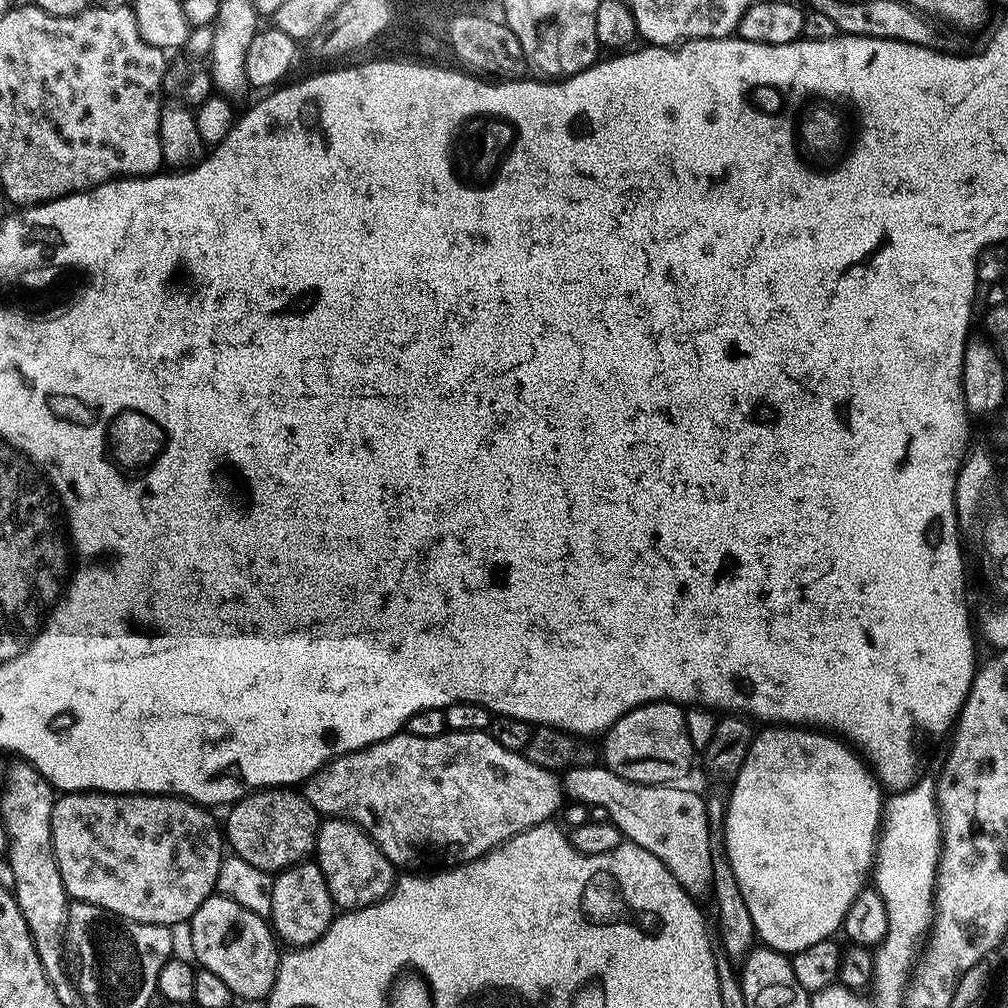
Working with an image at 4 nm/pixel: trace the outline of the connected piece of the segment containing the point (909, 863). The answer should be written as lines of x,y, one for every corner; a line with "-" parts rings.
917,779
910,788
887,797
882,813
882,835
874,861
874,888
885,903
886,938
877,947
873,964
876,990
886,1002
896,1002
907,989
914,950
935,919
936,870
940,867
942,817
936,802
936,780

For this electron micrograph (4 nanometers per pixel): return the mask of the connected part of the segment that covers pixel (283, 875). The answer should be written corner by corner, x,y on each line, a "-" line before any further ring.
315,862
291,864
275,873
272,881
272,912
270,924
275,935
288,946
315,944
326,934
334,919
332,895
326,886
326,878

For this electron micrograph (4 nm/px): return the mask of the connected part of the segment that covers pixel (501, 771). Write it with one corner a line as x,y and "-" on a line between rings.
445,730
436,737
416,737
409,734
397,734
386,738
382,742
372,744
368,748
359,748
357,752
348,752
345,756
338,756
331,760
328,765
321,768
319,772
309,779
302,788
302,795
308,799
310,806
314,806
317,813
328,818
351,818
371,836
372,841
386,854
386,858
393,866
401,866
408,860
408,852
415,848
424,848
429,844
432,848
444,848
446,855
452,862
463,862
465,860
477,860
484,856
492,848
496,848
511,836
533,828
536,824
551,821
552,816
557,815
562,804
562,788
559,783
552,781
553,773
546,768
539,768
534,762
528,760
527,755
511,752
502,746
487,731
482,732
454,732

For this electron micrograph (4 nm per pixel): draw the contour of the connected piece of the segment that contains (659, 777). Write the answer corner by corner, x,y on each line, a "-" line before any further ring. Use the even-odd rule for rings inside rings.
657,700
650,704
641,704
639,708
630,710
607,729
603,737
602,760
612,772
617,772
622,778
633,780
639,784
676,784
692,768
694,749
690,742
690,734
686,734
685,709
679,704
666,700

